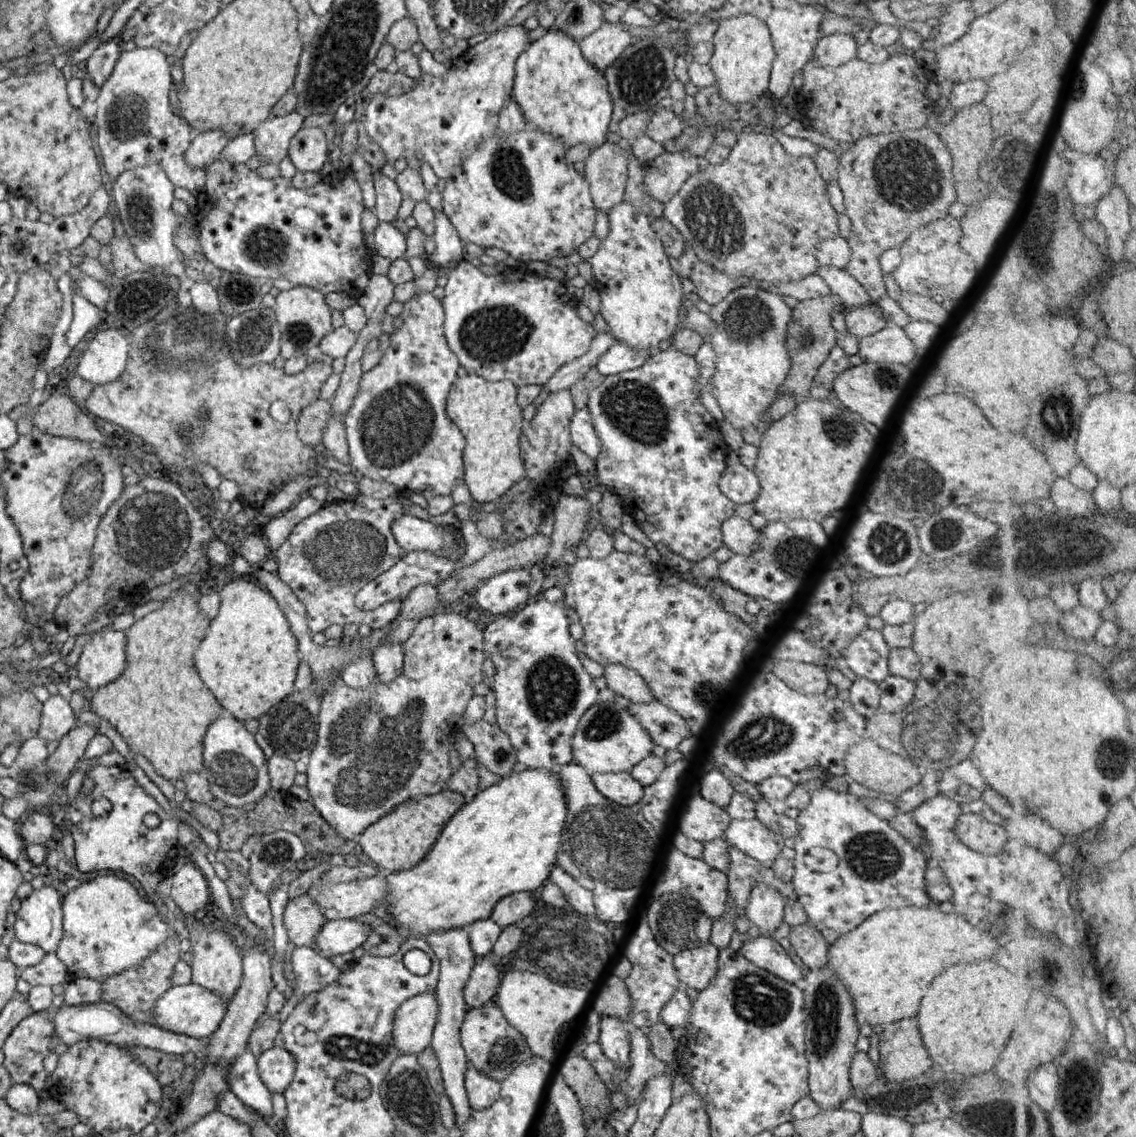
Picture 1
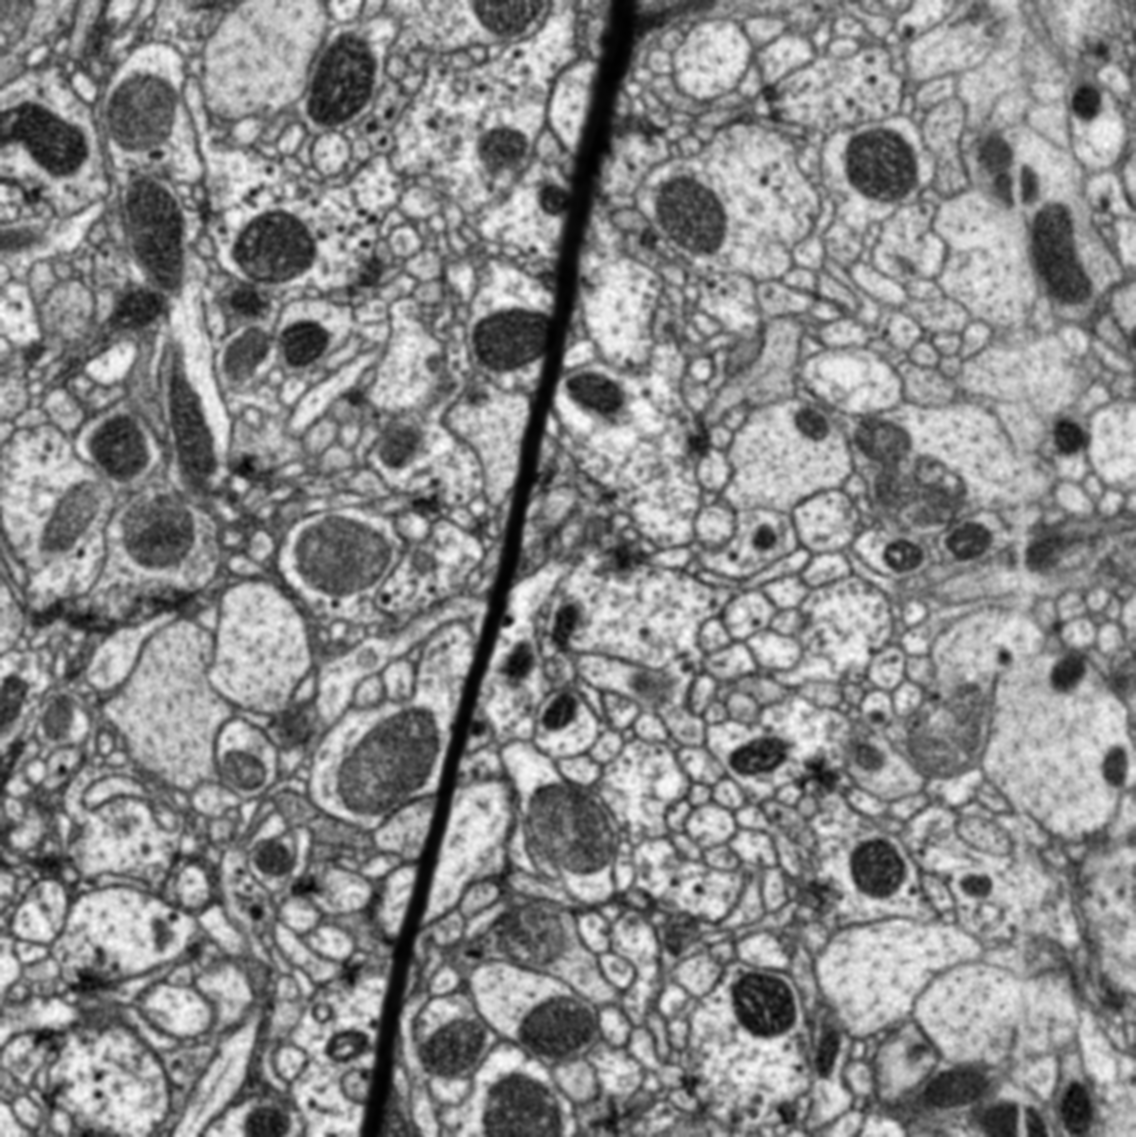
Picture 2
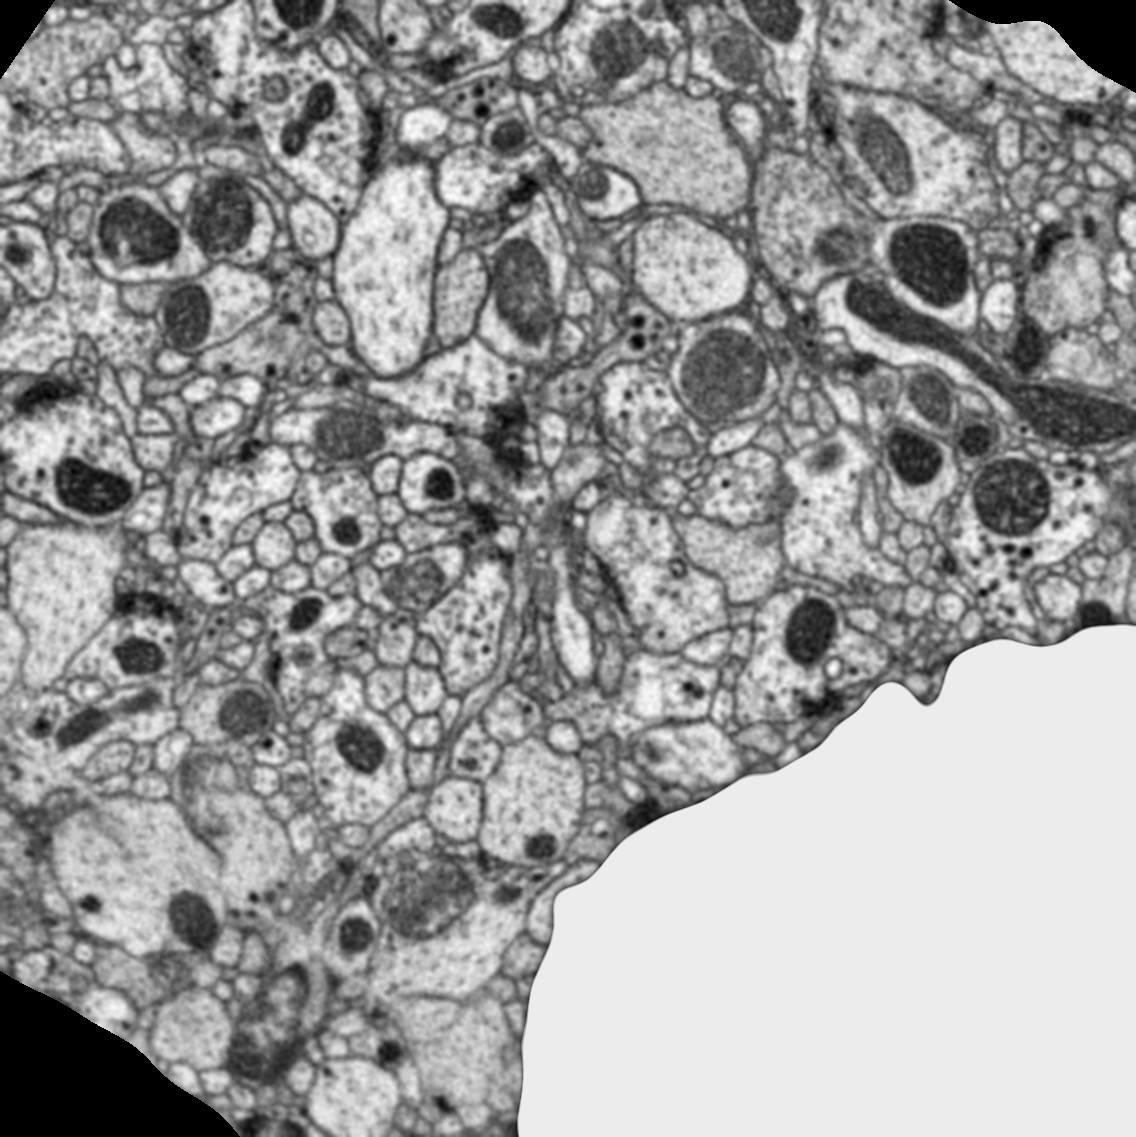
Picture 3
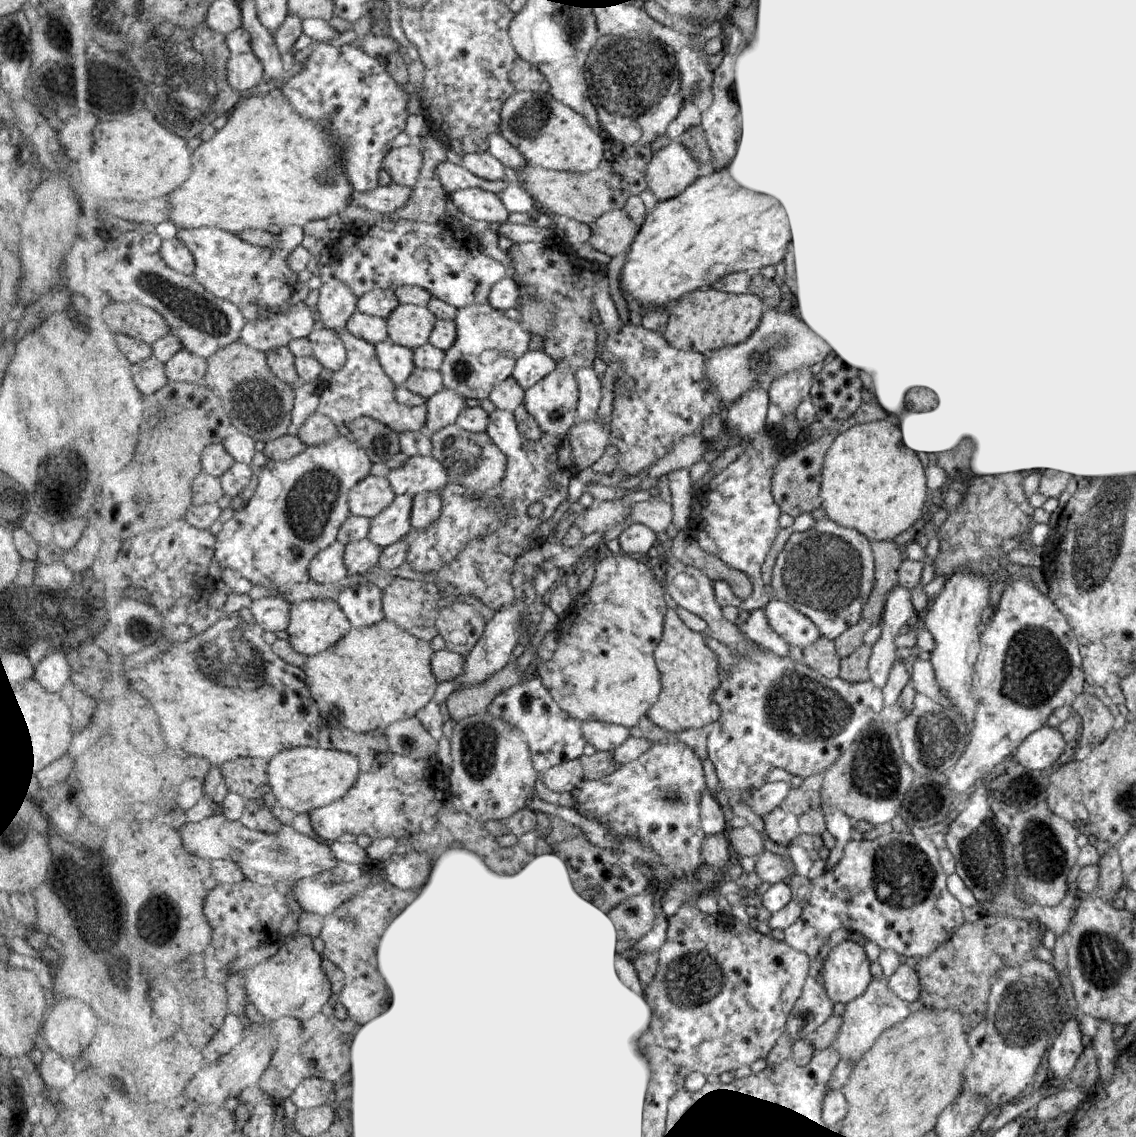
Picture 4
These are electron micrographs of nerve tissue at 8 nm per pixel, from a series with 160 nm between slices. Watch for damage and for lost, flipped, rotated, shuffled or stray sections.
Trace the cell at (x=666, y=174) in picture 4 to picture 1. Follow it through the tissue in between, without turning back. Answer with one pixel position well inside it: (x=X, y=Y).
(x=413, y=1032)

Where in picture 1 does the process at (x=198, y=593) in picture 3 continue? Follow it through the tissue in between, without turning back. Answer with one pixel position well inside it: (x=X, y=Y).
(x=766, y=909)

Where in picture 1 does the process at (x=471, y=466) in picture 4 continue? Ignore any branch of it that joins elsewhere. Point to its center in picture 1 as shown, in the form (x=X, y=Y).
(x=625, y=683)

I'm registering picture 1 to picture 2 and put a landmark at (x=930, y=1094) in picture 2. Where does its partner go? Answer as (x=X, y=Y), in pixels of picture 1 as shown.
(x=929, y=1092)

